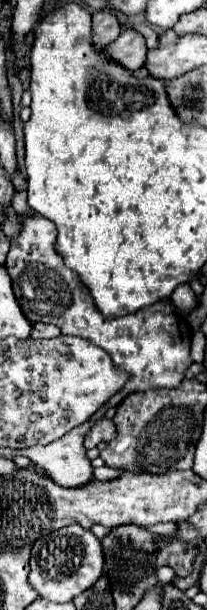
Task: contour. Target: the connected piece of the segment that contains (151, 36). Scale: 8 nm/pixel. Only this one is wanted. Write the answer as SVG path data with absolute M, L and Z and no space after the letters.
M131 23L129 27L137 29L137 31L141 31L141 33L145 35L149 49L157 49L157 47L159 47L159 33L157 33L153 27L149 27L149 25L145 25L145 23Z

